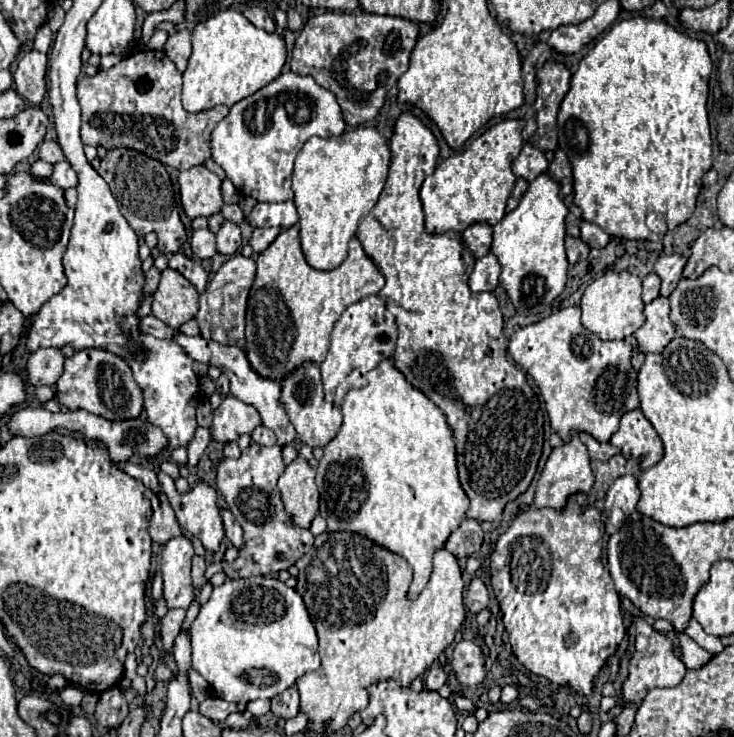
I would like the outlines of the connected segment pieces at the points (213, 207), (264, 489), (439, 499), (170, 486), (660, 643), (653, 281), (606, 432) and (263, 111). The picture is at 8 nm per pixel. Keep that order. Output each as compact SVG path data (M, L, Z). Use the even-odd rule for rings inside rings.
M194 166L188 170L182 170L178 176L180 184L180 202L186 212L186 216L206 216L220 212L222 208L222 180L210 172L206 166Z
M250 444L242 450L240 458L224 458L218 466L218 490L222 492L230 512L236 516L238 524L244 530L246 546L240 550L238 558L233 562L222 560L207 566L205 576L209 580L217 572L223 571L228 578L250 578L264 576L280 570L288 570L296 564L314 544L314 536L310 530L300 528L292 522L292 516L286 512L284 502L280 498L276 480L284 470L282 448Z
M384 358L372 372L368 372L368 384L364 388L354 388L344 396L342 402L342 428L338 430L338 434L324 446L324 456L316 468L316 484L320 490L320 516L326 518L328 522L328 530L330 532L338 532L338 530L346 530L346 532L362 532L362 536L370 536L370 540L374 540L376 544L382 544L384 548L390 548L392 552L398 552L400 556L404 556L412 570L414 570L414 582L408 590L408 596L414 598L422 592L422 588L428 584L430 574L432 574L432 556L438 548L444 546L444 542L448 540L448 536L460 526L460 522L466 518L466 510L468 510L468 496L460 486L458 480L458 468L456 468L456 444L454 444L454 436L452 430L448 426L446 414L418 388L414 388L406 376L394 366L392 358Z
M158 472L158 482L162 486L162 492L168 496L174 512L176 512L176 520L180 522L180 526L184 530L188 530L190 534L194 534L206 550L212 550L216 552L222 538L224 538L224 524L222 524L222 516L220 516L220 508L218 508L218 492L208 484L208 482L198 482L194 488L190 488L188 492L178 492L176 486L174 486L174 480L164 474L164 472Z
M632 618L634 624L636 624L636 652L630 660L630 674L624 682L624 688L622 688L622 694L624 694L624 700L630 704L640 704L644 700L644 696L652 690L652 688L666 688L666 686L678 686L686 674L686 666L682 662L682 658L678 658L674 654L676 646L674 642L666 636L666 634L660 634L656 632L650 624L646 624L644 620L640 618Z
M650 272L650 274L644 278L642 298L644 298L644 302L652 302L658 294L660 294L660 276L658 276L656 272Z
M568 306L562 308L546 318L542 318L536 324L518 328L508 344L508 352L514 358L516 364L520 364L538 384L540 394L544 398L550 424L556 430L556 434L568 442L570 432L588 432L598 442L608 442L610 436L618 430L620 418L636 410L640 406L638 402L638 390L636 390L636 376L638 372L632 368L632 346L626 340L620 342L604 342L590 330L586 330L580 322L580 308Z
M284 72L268 86L264 86L256 94L240 100L230 108L230 114L212 132L212 158L216 160L216 164L224 168L226 176L244 196L252 196L258 202L286 202L294 198L290 178L294 170L294 158L304 146L304 142L312 136L320 136L320 138L340 136L344 130L346 130L346 122L342 118L334 92L316 84L312 76Z

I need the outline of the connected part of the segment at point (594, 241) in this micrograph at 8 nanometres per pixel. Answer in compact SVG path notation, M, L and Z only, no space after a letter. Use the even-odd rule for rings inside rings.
M582 222L582 234L580 238L588 244L588 246L594 246L594 248L604 248L610 240L610 236L596 224L590 224L590 222Z

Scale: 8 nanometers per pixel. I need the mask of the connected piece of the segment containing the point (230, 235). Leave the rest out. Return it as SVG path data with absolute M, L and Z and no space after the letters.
M224 222L216 238L218 238L218 252L224 256L234 256L242 246L240 228L234 222Z

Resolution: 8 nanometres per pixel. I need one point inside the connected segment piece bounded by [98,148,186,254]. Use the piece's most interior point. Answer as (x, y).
(142, 187)

